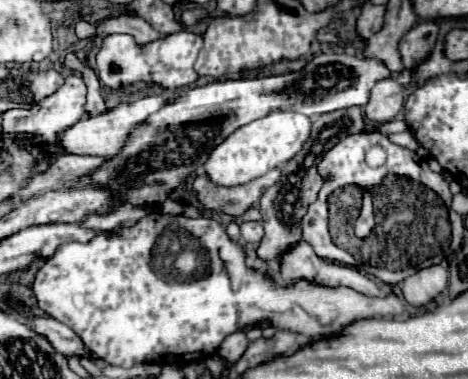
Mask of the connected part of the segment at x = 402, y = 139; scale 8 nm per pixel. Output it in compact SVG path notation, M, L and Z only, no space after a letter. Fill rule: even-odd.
M411 131L389 135L389 139L393 139L393 143L397 143L397 145L403 145L403 147L407 147L407 149L411 149L411 151L415 151L415 149L419 147L419 143L417 143L417 139L413 137L413 133L411 133Z

